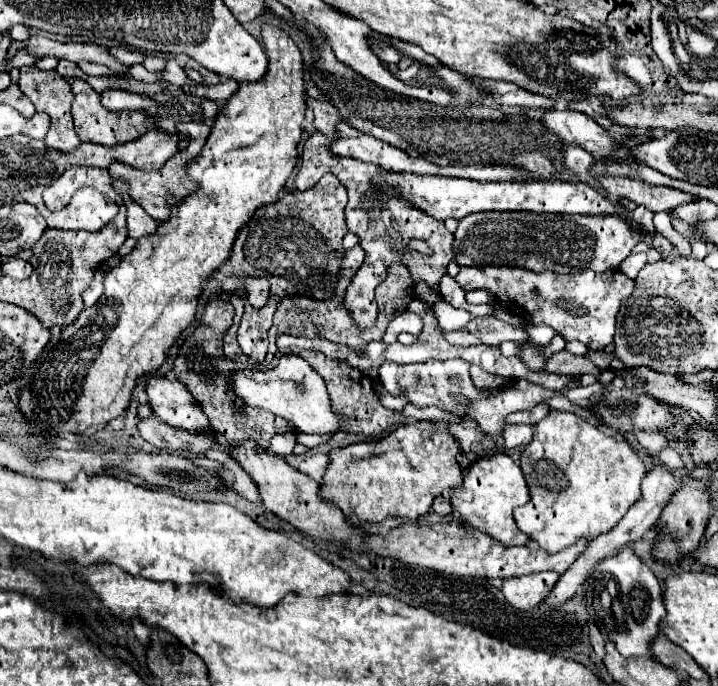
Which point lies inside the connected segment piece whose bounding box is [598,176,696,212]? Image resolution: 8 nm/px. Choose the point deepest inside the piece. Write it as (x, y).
(657, 198)

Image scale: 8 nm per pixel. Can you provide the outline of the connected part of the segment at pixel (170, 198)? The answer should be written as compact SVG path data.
M202 124L202 126L196 126L194 128L194 132L198 132L198 140L194 140L186 150L182 150L182 152L178 152L176 156L172 156L172 158L168 158L166 160L166 164L158 170L158 172L144 172L144 170L138 170L138 168L132 168L132 166L128 166L128 164L124 164L124 162L120 162L120 160L114 160L114 164L110 164L110 176L114 178L114 180L126 180L128 184L130 184L130 196L156 220L156 222L162 222L166 216L168 216L168 212L170 212L170 208L174 206L174 204L180 204L182 202L182 198L186 196L186 194L190 194L190 190L194 190L194 182L186 176L186 164L202 150L202 146L204 146L204 142L206 142L206 136L208 136L208 126L206 124Z

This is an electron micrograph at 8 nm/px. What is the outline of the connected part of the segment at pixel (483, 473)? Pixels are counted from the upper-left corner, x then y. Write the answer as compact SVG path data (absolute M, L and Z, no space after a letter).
M494 454L472 462L462 472L462 484L450 492L450 504L466 524L496 536L496 540L506 546L524 546L530 542L528 536L516 526L512 516L514 508L526 504L526 500L530 500L526 480L518 464L508 454Z

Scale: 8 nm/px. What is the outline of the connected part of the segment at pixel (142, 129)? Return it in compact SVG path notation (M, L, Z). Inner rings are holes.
M72 78L68 80L68 84L72 86L74 92L74 104L72 104L72 116L74 116L74 130L78 132L78 138L82 142L94 142L94 144L102 144L106 148L114 148L132 140L138 140L140 136L144 136L148 130L154 128L154 120L146 114L146 112L106 112L100 104L100 94L84 80Z

